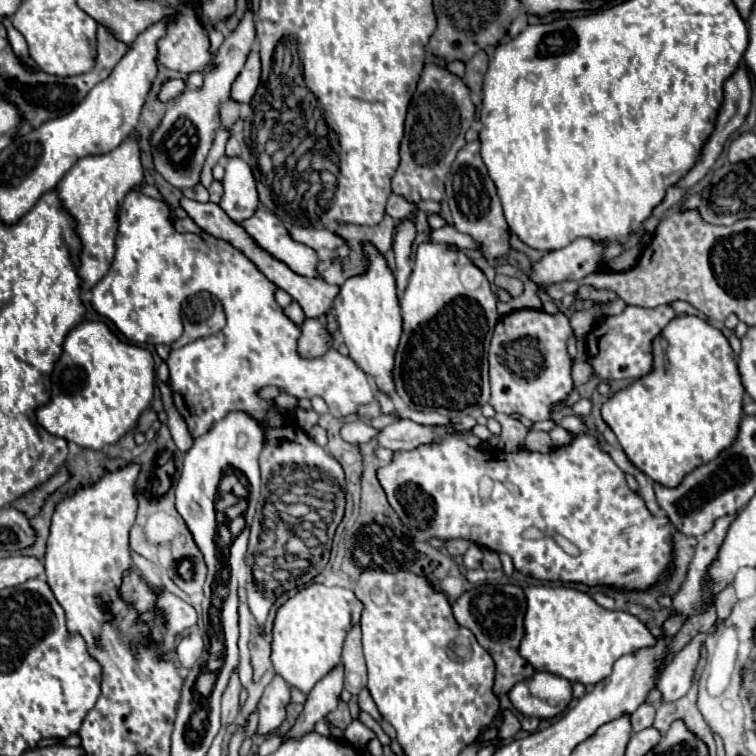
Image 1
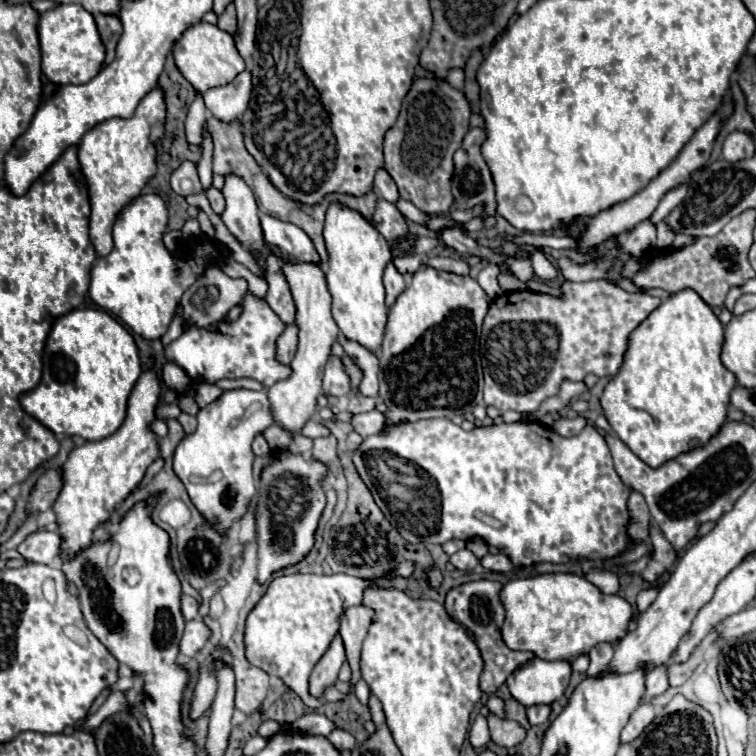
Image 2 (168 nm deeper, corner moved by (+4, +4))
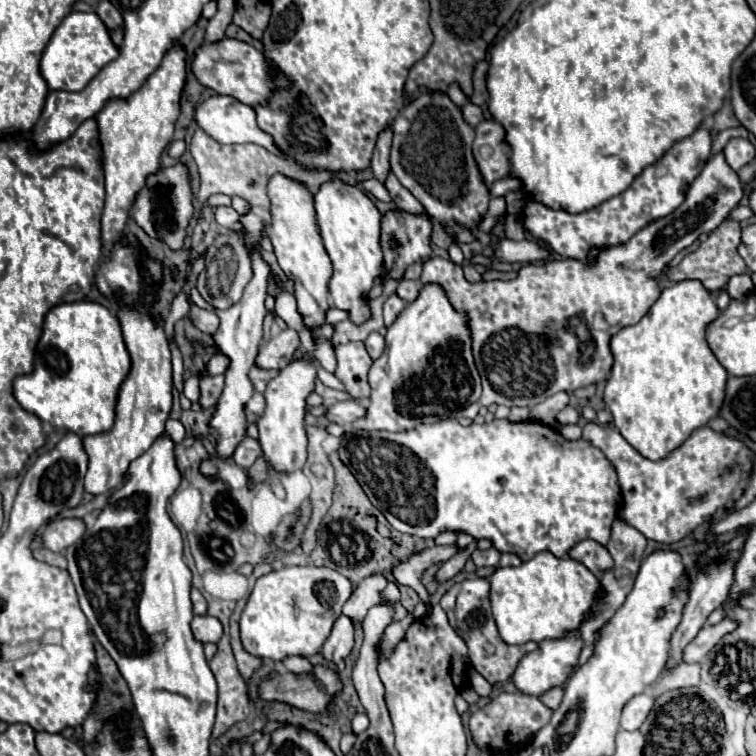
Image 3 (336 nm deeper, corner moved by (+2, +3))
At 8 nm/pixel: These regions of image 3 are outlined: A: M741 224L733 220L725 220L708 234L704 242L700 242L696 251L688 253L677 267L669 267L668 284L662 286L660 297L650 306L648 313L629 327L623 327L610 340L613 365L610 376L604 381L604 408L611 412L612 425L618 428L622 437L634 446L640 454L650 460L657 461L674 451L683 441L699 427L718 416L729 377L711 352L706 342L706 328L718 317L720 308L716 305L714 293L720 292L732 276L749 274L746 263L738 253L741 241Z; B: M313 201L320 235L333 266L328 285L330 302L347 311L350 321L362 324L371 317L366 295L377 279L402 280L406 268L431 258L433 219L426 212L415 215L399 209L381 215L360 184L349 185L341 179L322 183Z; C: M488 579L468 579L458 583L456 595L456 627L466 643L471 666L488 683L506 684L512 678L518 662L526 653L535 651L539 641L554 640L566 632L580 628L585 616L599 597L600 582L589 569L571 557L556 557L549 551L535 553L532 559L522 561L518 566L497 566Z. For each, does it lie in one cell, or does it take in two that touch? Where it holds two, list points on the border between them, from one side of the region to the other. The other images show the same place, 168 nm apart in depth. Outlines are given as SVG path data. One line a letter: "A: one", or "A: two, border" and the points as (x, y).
A: two, border (668, 283), (685, 278), (697, 278), (713, 293)
B: two, border (382, 215), (379, 225), (379, 246), (382, 253), (379, 278)
C: two, border (490, 583), (489, 603), (499, 636), (509, 644), (521, 645), (528, 641), (536, 644)

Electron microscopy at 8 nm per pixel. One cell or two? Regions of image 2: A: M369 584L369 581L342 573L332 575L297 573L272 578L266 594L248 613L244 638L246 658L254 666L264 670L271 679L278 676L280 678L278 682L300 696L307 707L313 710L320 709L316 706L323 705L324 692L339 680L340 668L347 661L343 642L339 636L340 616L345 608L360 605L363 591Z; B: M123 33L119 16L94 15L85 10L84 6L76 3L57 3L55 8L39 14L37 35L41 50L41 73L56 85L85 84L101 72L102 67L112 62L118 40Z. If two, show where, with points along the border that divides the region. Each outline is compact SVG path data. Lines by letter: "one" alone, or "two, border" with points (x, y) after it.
A: two, border (338, 635), (331, 640), (329, 646), (315, 663), (309, 674), (308, 692), (321, 700)
B: two, border (95, 17), (95, 26), (104, 48), (102, 66)

